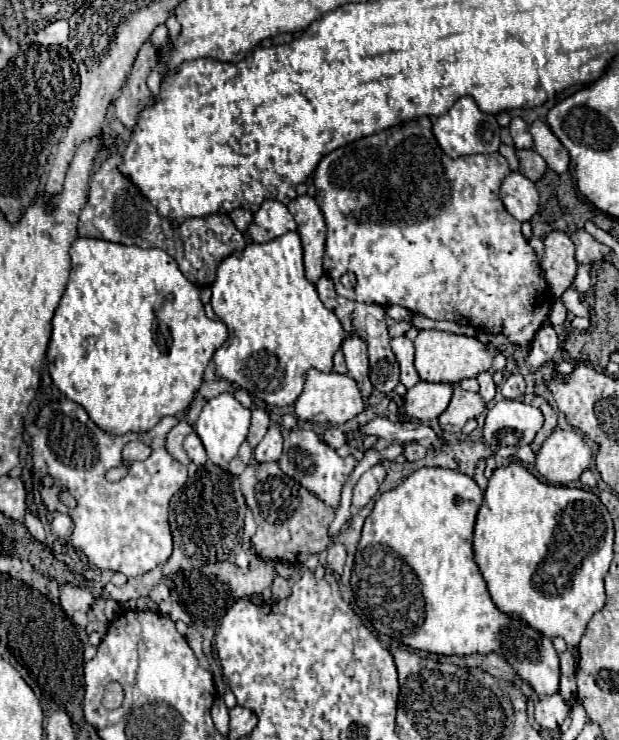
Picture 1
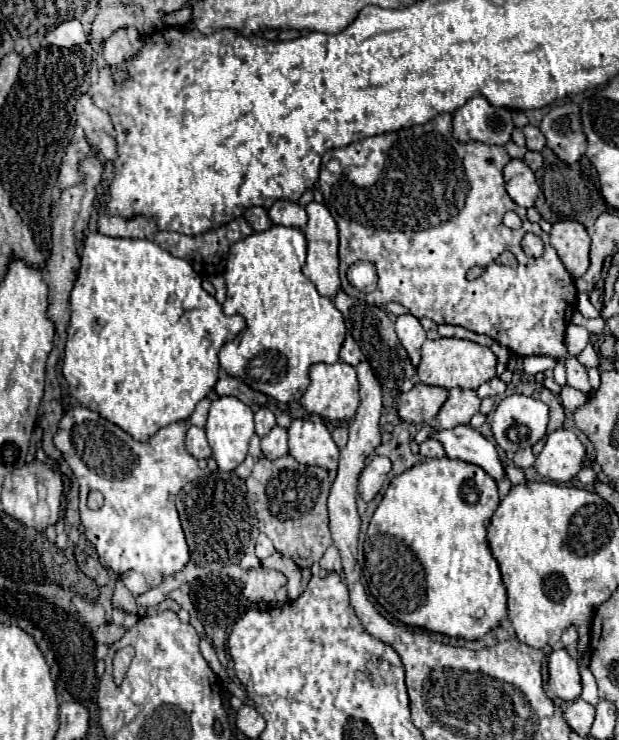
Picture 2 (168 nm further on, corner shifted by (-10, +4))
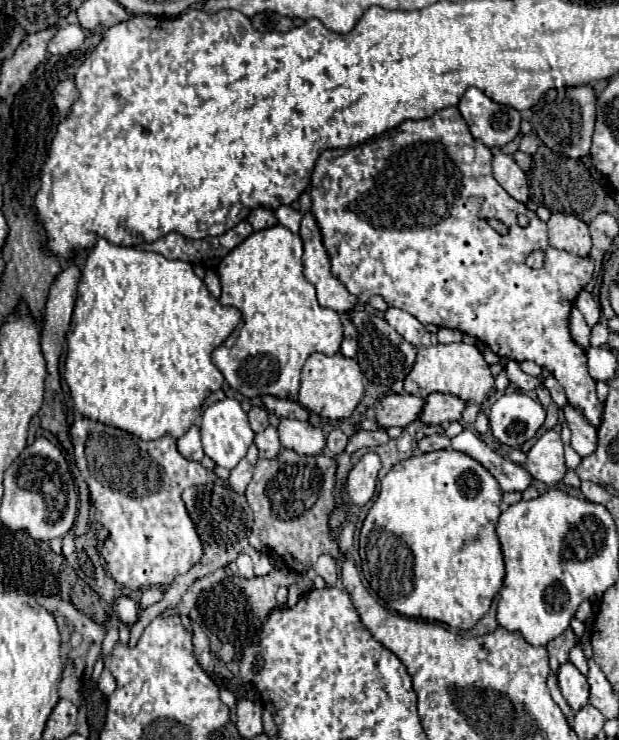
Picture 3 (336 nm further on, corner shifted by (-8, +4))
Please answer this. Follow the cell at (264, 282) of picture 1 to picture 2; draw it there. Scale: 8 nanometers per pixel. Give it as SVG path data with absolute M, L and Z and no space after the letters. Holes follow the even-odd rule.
M273 225L263 233L253 233L243 241L231 245L227 267L225 267L225 281L227 281L227 299L223 303L223 313L227 315L241 315L247 323L245 331L239 335L239 343L227 343L219 351L221 367L239 377L251 389L261 391L279 403L297 401L309 387L309 367L315 363L337 363L339 351L345 341L345 321L339 309L333 305L329 297L319 295L317 287L311 279L303 275L307 255L307 239L299 229Z

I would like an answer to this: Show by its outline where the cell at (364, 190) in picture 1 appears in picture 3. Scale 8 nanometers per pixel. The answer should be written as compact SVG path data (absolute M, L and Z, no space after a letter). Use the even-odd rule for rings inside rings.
M457 107L441 109L441 111L437 111L429 119L405 121L403 125L399 125L397 129L393 129L387 135L391 135L391 137L375 137L375 139L369 139L369 141L359 143L355 147L347 147L347 149L327 149L317 159L315 171L311 175L311 201L313 201L311 213L313 213L313 217L315 217L315 221L317 221L319 229L321 229L323 245L325 245L327 255L329 255L329 261L331 261L331 273L333 273L333 277L337 277L345 285L345 289L359 299L361 305L365 305L371 295L381 295L387 301L389 307L399 307L399 309L405 309L405 311L413 313L423 325L433 323L437 327L457 329L457 331L461 331L465 335L471 335L471 337L483 341L495 355L505 357L505 359L513 359L513 361L519 361L519 363L521 361L535 361L539 367L545 367L547 371L551 371L557 377L559 385L563 387L563 391L567 395L569 405L577 407L593 427L599 427L601 425L601 415L603 415L603 403L595 395L595 381L593 381L593 377L587 371L587 355L585 355L585 349L581 349L573 341L573 337L569 333L569 311L573 307L573 301L575 301L577 293L591 281L591 275L593 275L593 259L591 257L579 257L579 255L573 255L573 253L567 253L567 251L559 251L559 249L553 249L549 245L549 241L547 241L547 225L537 217L537 213L529 211L523 203L519 203L517 199L513 199L495 181L493 171L491 171L491 157L493 157L491 149L485 147L479 139L473 139L473 135L469 133L469 127L467 127L467 123L461 117L461 113L459 113ZM463 145L473 145L475 147L475 159L471 163L463 163L459 159L459 149ZM519 213L523 213L523 215L529 217L529 225L527 227L521 227L517 223L517 215ZM491 219L501 221L507 227L507 235L499 235L489 225ZM535 249L543 249L547 253L545 265L541 269L531 269L531 267L525 265L525 259Z

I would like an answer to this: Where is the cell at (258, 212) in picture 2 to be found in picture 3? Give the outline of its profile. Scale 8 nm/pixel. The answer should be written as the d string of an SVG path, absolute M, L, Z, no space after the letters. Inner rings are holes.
M257 207L251 211L251 215L247 217L247 221L253 225L255 231L261 231L261 229L267 229L267 227L273 227L277 225L277 217L271 209L267 207Z

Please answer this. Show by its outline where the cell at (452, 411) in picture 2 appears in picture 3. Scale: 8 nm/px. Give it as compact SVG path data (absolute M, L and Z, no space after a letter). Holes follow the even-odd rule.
M431 393L425 397L425 405L419 413L419 419L425 425L441 425L445 421L459 421L465 409L465 401L445 393Z

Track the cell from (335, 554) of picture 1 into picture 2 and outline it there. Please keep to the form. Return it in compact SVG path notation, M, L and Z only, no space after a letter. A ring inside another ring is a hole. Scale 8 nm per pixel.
M331 545L327 551L325 551L325 555L321 557L321 567L323 569L327 569L327 571L335 571L335 573L339 573L339 575L343 575L343 565L341 565L341 555L339 555L339 551Z

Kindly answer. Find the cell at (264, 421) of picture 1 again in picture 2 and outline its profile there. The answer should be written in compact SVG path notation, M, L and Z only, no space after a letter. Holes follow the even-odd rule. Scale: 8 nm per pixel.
M261 407L257 413L255 413L255 431L259 437L265 437L273 427L275 427L275 415L271 413L271 409L267 407Z

